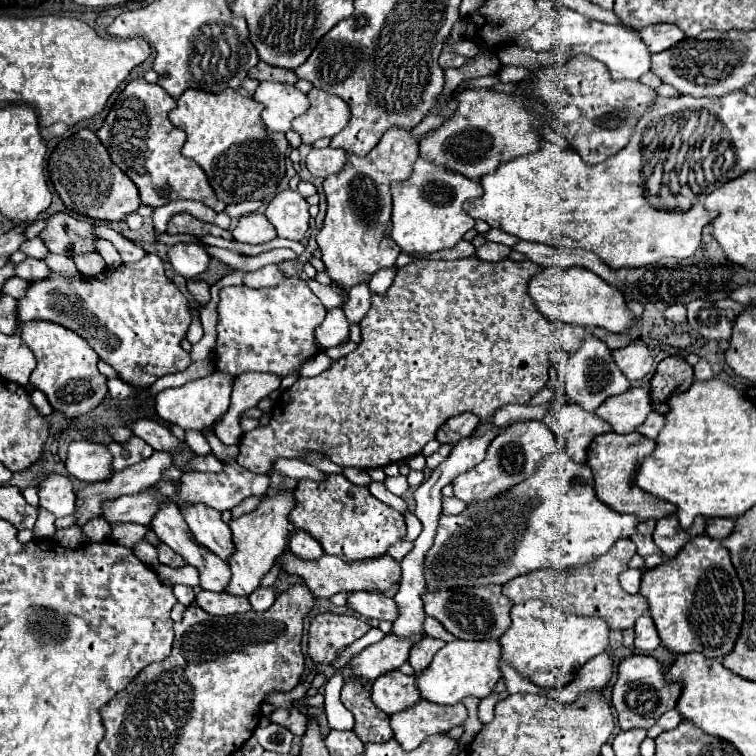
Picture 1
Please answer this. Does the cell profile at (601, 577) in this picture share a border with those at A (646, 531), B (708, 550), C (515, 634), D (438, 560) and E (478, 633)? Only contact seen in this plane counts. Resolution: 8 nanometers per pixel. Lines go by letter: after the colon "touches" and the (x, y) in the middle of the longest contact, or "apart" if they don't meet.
A: touches (634, 544)
B: touches (646, 600)
C: touches (564, 612)
D: touches (564, 570)
E: touches (505, 595)

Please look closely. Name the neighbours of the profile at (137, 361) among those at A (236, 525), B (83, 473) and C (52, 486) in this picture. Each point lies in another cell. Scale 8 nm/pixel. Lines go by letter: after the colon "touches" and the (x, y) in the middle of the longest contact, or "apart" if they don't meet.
A: apart
B: apart
C: apart

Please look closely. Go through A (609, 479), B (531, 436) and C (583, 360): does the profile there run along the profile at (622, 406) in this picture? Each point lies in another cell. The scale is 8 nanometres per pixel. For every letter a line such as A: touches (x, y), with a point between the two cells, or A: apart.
A: touches (623, 433)
B: apart
C: touches (610, 397)

